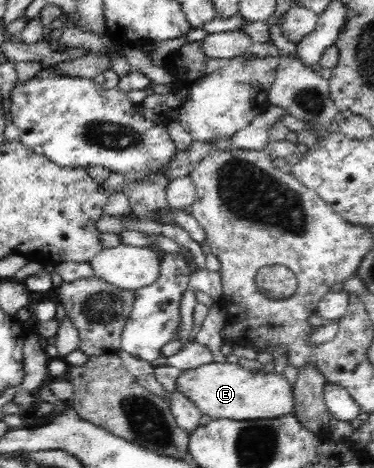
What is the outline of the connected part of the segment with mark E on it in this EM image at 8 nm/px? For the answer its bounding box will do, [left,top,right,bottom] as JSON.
[175,362,295,420]

